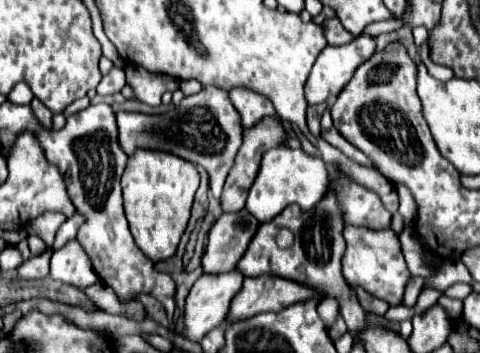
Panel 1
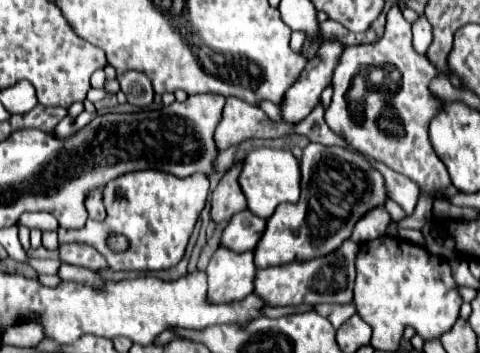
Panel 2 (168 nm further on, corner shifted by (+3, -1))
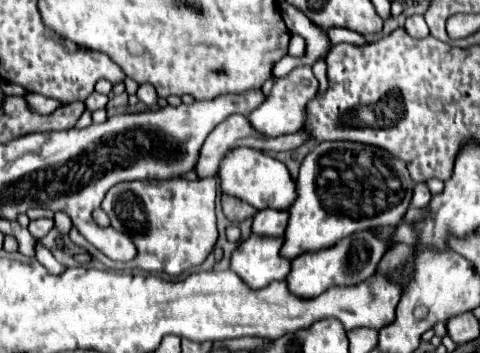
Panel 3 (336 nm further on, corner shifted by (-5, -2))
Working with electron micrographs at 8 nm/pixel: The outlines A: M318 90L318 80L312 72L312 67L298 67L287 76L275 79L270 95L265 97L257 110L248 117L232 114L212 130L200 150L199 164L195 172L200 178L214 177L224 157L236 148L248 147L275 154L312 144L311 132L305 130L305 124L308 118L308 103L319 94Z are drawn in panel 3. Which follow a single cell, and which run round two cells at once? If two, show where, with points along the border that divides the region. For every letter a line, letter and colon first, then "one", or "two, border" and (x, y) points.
A: two, border (247, 117), (247, 120), (258, 131), (266, 135), (280, 135), (301, 129), (304, 130)

